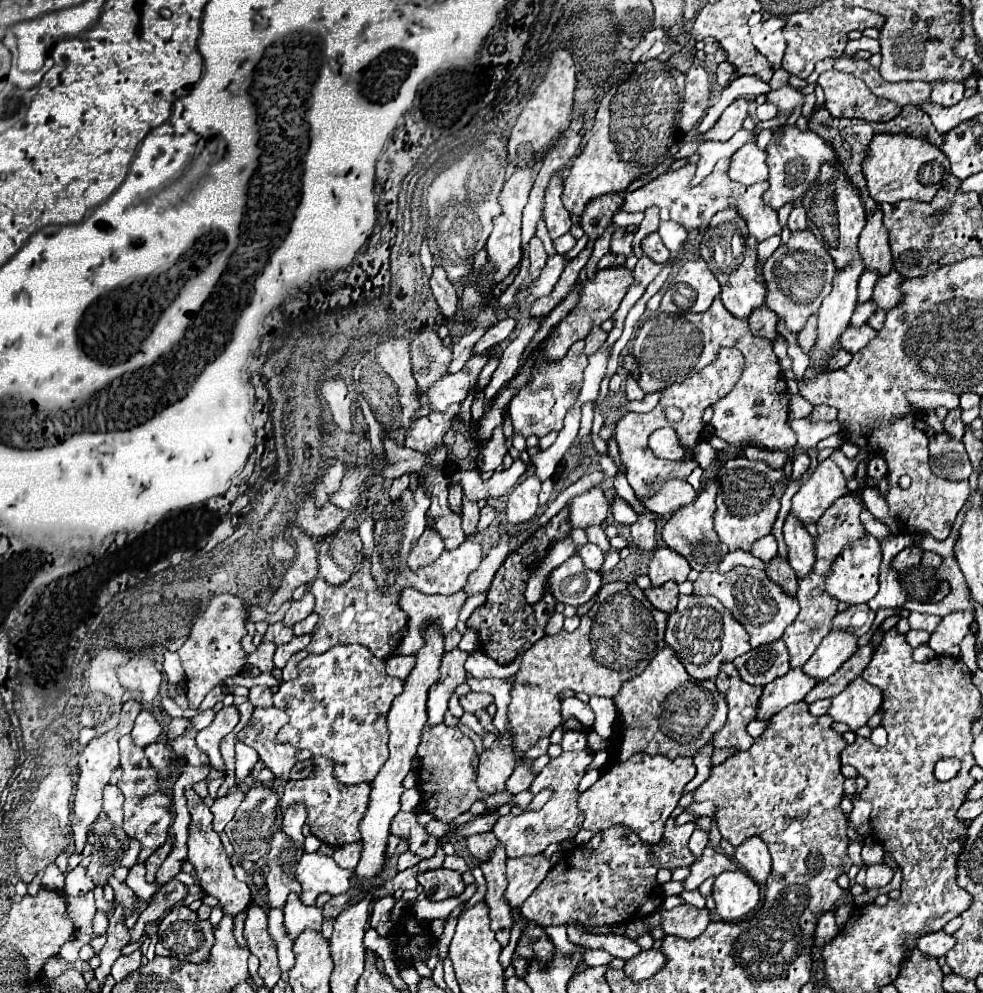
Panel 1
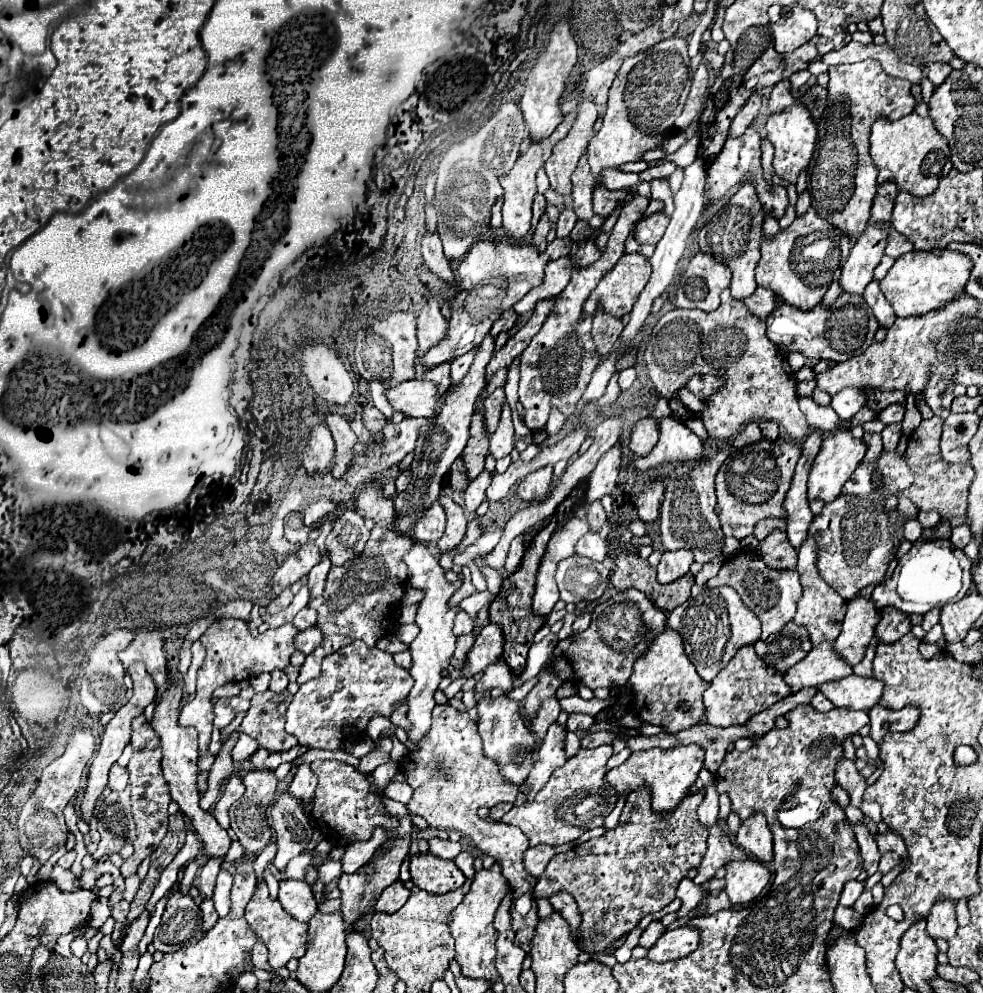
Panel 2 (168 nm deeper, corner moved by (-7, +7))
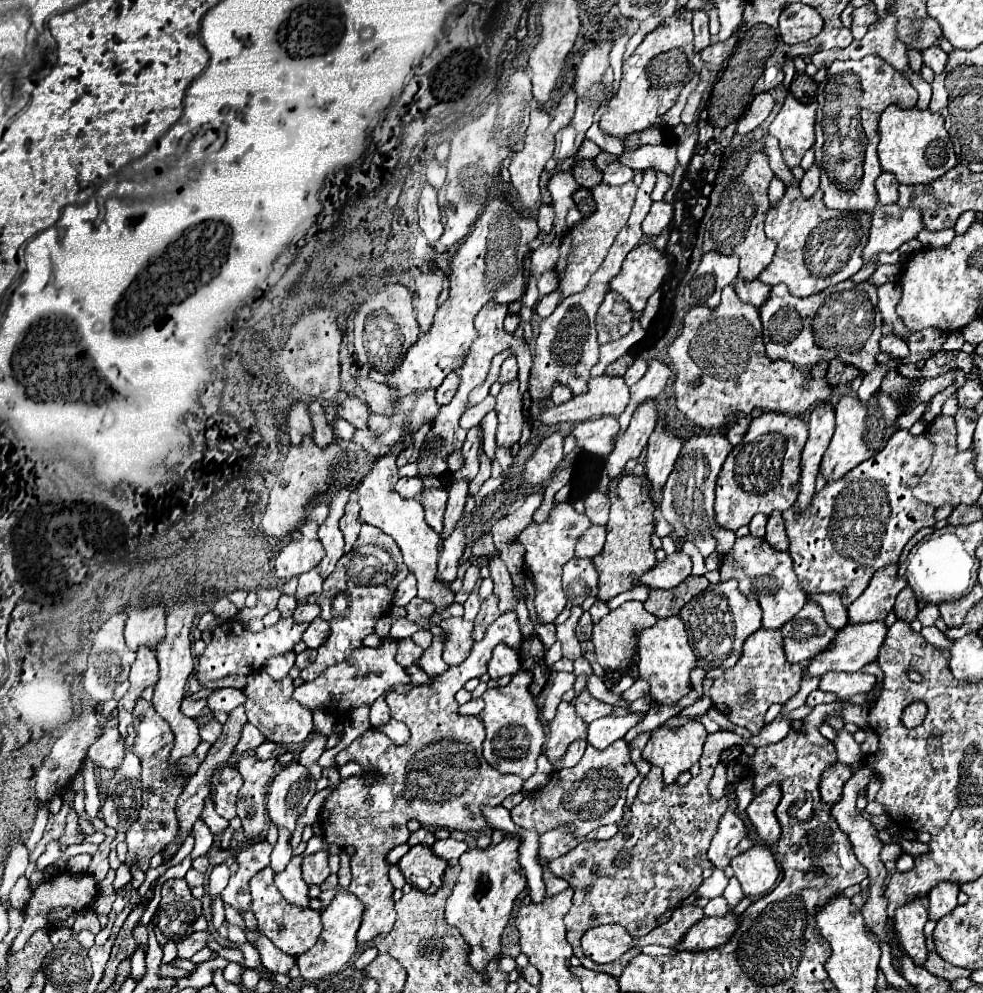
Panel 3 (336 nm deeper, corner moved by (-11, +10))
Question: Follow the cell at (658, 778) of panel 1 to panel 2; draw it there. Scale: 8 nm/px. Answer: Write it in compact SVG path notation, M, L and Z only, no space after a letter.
M697 744L675 746L675 748L667 748L667 750L663 750L663 748L639 750L639 752L633 752L625 764L609 770L607 780L615 786L617 794L623 794L625 790L635 790L645 784L651 788L653 810L655 812L671 812L687 796L689 786L695 784L697 774L703 768L703 756L705 756L705 750Z

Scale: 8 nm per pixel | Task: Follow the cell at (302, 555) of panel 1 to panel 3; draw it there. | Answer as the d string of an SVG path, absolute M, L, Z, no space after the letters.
M307 521L299 529L301 531L299 539L291 539L291 543L283 547L283 551L277 555L275 561L277 579L289 581L291 577L311 571L321 563L321 559L325 557L325 549L317 537L317 527L319 527L317 523Z

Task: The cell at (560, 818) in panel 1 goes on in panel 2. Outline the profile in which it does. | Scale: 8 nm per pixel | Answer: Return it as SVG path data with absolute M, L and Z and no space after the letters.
M599 746L593 750L579 750L573 758L567 760L565 766L557 768L549 782L537 792L531 802L521 806L513 806L501 822L521 828L521 832L529 838L531 846L549 844L559 846L577 840L583 832L603 826L605 818L617 806L617 792L605 784L605 774L609 772L607 760L613 756L613 746Z

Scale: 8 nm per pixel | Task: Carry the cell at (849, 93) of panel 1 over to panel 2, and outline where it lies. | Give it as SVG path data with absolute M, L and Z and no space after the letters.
M863 60L857 64L839 64L829 68L829 106L817 120L819 138L813 154L813 162L807 168L807 188L811 192L811 206L835 228L849 234L855 242L869 224L869 212L873 204L873 196L877 192L877 168L869 156L869 128L877 118L897 120L905 114L911 114L915 108L915 98L911 94L911 84L901 78L893 78L883 72L877 60Z

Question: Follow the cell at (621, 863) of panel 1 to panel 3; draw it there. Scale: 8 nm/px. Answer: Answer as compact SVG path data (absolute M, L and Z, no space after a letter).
M803 677L801 681L801 689L795 697L791 697L778 716L768 725L765 725L762 731L749 739L743 739L735 733L729 733L729 731L717 731L717 733L711 733L707 737L707 743L705 743L705 753L701 757L701 773L697 777L693 777L685 787L673 783L669 787L663 785L663 775L661 775L661 769L657 767L651 767L649 775L643 779L643 783L639 785L639 793L635 797L635 803L631 805L631 821L629 825L625 827L625 831L619 831L615 837L607 839L607 841L581 841L575 849L571 849L569 853L565 853L563 857L555 859L549 863L549 871L555 875L555 877L561 877L565 881L569 881L571 889L575 891L573 895L573 907L571 911L567 913L565 917L565 925L567 925L567 941L571 943L573 947L573 953L581 959L583 967L587 969L595 969L595 971L605 971L605 973L613 973L615 977L621 975L621 969L633 959L633 955L639 955L641 949L631 949L627 951L625 955L621 955L617 961L609 963L609 965L597 965L595 961L591 961L589 957L583 955L581 951L581 935L591 929L591 927L599 927L599 925L605 925L605 923L619 923L623 925L631 937L641 937L641 935L647 935L651 929L657 927L657 917L675 907L679 901L683 901L685 897L689 897L693 893L693 889L703 881L701 873L703 869L707 867L713 867L711 861L707 859L707 849L711 845L711 839L717 831L717 823L721 819L721 815L727 811L729 807L729 799L723 797L721 801L713 801L713 797L709 795L707 791L707 783L709 779L713 777L713 769L715 765L719 763L719 755L723 749L731 747L731 745L745 745L751 744L755 748L775 744L784 739L791 730L791 722L785 717L789 711L805 705L805 699L811 691L817 689L817 683L819 679L817 677Z

